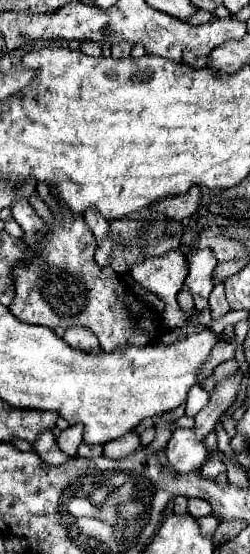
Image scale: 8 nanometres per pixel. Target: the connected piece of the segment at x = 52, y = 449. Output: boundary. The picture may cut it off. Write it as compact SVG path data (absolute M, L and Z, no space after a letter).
M45 431L43 435L39 435L39 439L33 443L33 449L49 465L63 465L63 463L67 463L67 459L71 459L69 455L65 455L59 449L59 445L57 445L51 431Z

